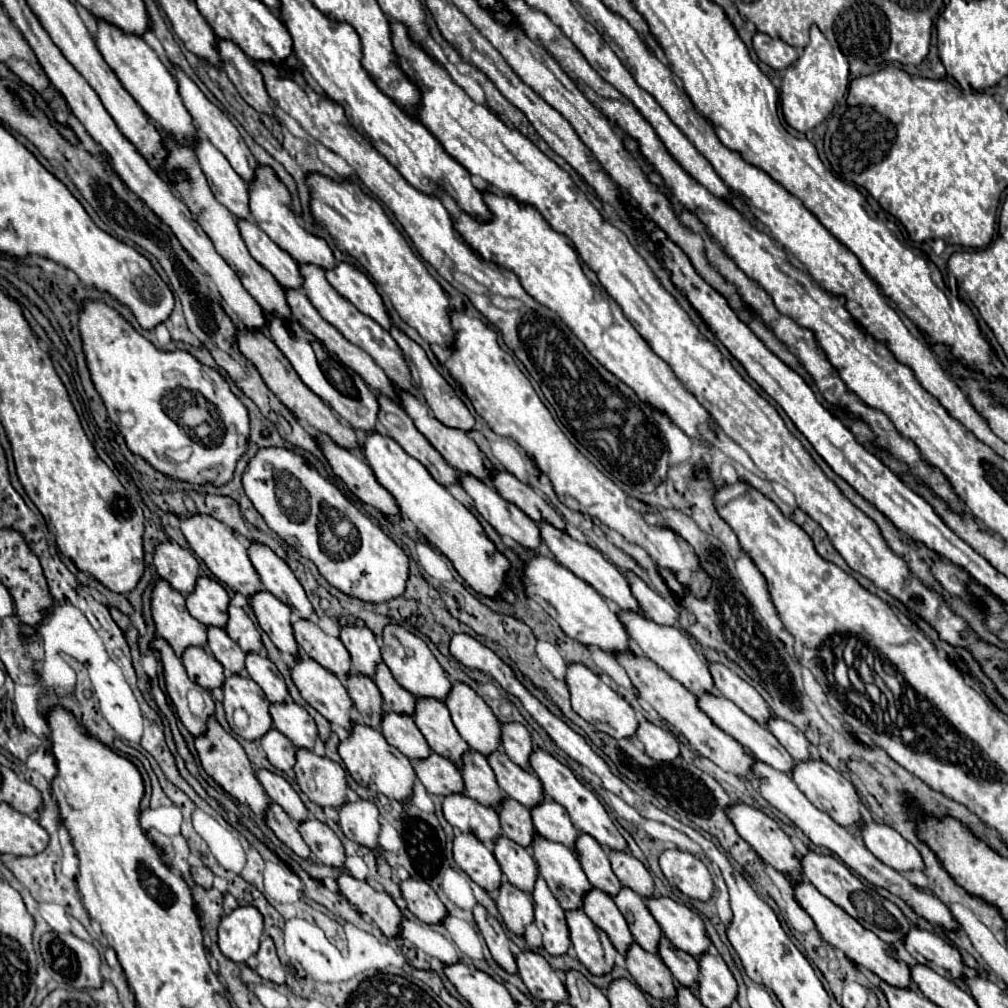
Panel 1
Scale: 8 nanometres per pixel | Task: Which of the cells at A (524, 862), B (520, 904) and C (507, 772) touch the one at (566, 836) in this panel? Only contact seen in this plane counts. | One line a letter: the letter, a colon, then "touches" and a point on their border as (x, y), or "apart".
A: apart
B: apart
C: touches (537, 805)

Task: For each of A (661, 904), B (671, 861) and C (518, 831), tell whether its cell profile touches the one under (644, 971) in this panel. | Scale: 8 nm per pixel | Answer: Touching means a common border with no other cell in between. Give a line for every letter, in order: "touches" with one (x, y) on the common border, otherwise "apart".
A: apart
B: apart
C: apart

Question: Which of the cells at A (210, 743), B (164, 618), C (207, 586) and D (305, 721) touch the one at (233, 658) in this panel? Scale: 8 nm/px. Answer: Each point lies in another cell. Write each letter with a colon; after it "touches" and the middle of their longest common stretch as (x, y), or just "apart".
A: apart
B: touches (206, 637)
C: touches (216, 626)
D: apart

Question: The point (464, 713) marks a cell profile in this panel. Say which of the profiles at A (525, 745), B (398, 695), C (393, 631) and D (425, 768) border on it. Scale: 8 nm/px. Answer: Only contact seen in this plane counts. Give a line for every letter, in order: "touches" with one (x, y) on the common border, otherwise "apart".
A: touches (501, 735)
B: apart
C: touches (449, 692)
D: apart

